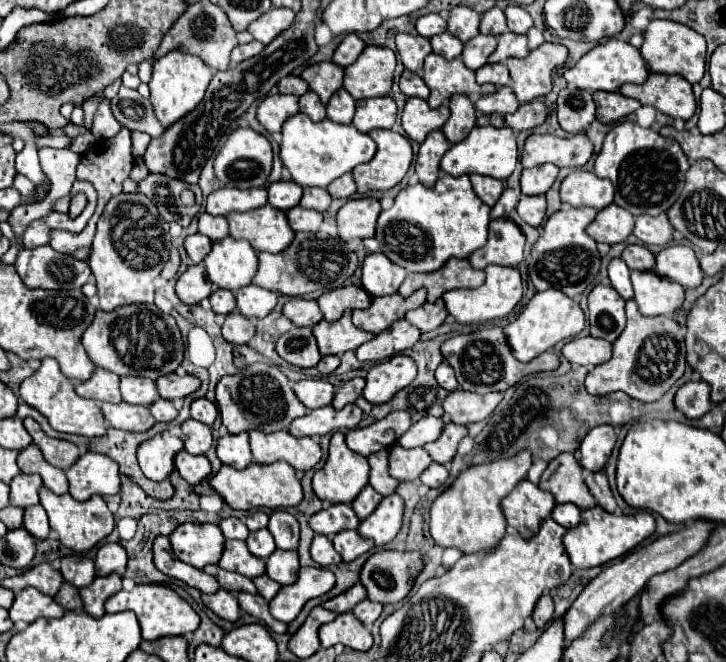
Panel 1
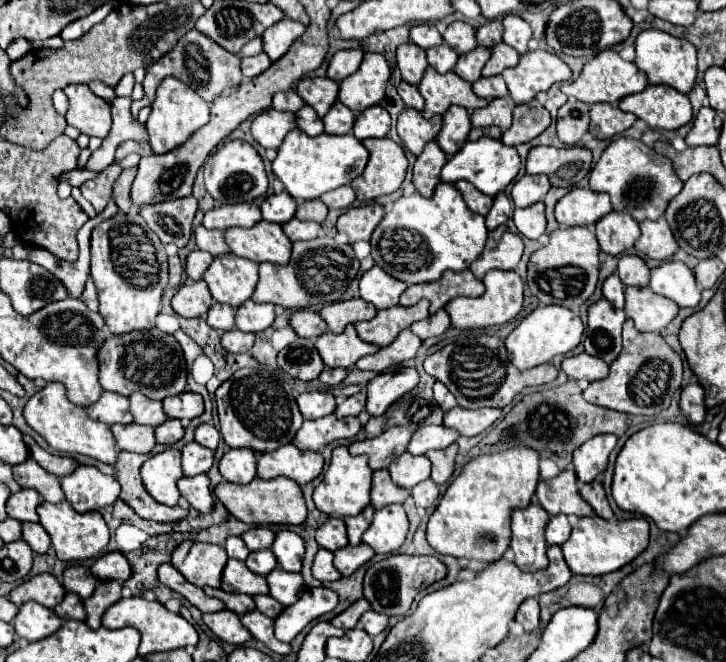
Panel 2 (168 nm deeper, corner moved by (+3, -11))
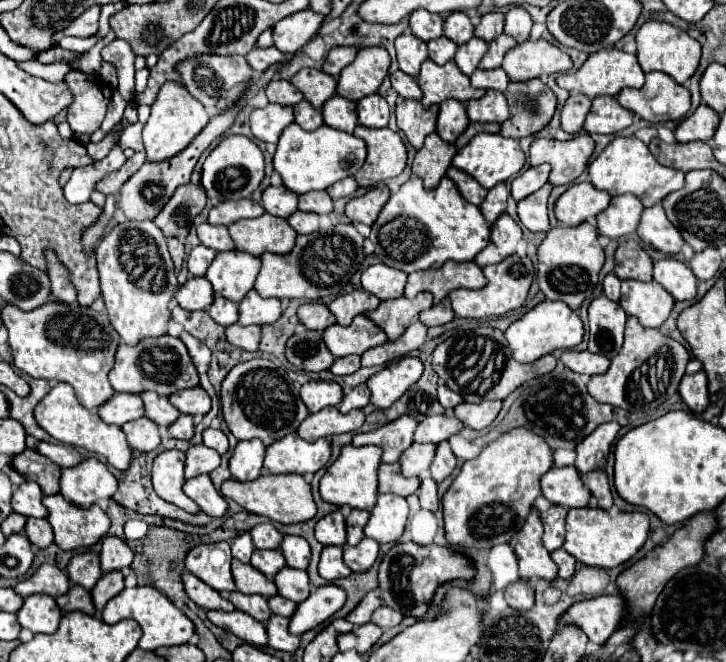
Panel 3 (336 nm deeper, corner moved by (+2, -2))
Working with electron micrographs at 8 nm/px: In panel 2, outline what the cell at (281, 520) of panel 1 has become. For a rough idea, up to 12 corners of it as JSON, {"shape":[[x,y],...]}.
{"shape":[[288,529],[274,539],[272,553],[284,571],[300,573],[304,541]]}

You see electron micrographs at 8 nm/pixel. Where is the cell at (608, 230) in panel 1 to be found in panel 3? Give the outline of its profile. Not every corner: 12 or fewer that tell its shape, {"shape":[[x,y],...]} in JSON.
{"shape":[[615,196],[597,214],[601,236],[619,240],[643,214],[635,196]]}

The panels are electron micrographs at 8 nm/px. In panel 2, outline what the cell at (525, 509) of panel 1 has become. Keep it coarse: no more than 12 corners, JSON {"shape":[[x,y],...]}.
{"shape":[[538,505],[512,513],[512,551],[520,571],[548,567]]}

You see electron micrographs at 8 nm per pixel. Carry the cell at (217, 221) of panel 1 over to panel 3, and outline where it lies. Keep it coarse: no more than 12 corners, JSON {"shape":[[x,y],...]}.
{"shape":[[199,224],[201,244],[223,252],[235,244],[225,226]]}

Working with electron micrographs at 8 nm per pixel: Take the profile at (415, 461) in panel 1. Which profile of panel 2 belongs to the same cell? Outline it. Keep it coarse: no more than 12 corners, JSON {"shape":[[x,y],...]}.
{"shape":[[402,453],[388,471],[396,485],[412,489],[430,477],[430,459]]}

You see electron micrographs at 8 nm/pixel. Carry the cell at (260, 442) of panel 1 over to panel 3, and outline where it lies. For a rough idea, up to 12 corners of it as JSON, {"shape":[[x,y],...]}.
{"shape":[[287,434],[267,448],[269,474],[315,474],[327,464],[325,438]]}

